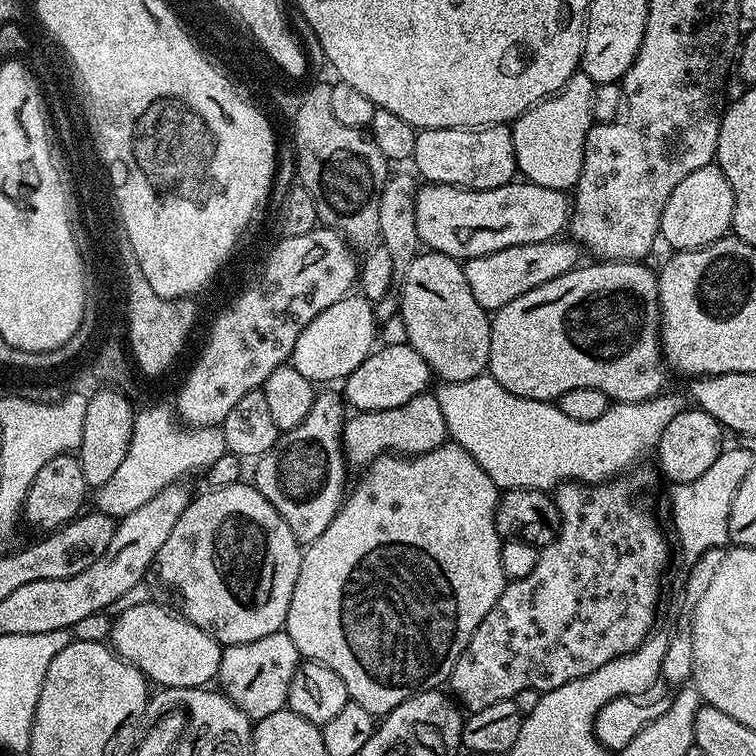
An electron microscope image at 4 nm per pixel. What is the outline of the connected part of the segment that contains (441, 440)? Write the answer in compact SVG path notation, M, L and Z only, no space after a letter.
M431 391L410 398L402 406L377 412L356 412L344 421L344 455L349 465L367 466L385 450L399 450L404 454L429 452L442 446L448 439L446 418L442 418L442 406Z

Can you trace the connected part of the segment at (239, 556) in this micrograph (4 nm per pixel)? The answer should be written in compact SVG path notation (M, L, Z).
M251 483L228 484L225 488L216 488L213 492L202 493L201 496L193 495L189 499L186 510L182 510L178 522L174 522L174 530L170 530L166 542L162 542L162 550L158 550L154 572L160 575L160 580L166 587L173 588L180 595L180 600L184 603L183 615L191 624L211 634L215 640L220 641L221 645L245 644L246 642L254 642L258 638L266 638L266 634L274 634L287 625L290 598L294 594L294 586L298 582L298 574L300 573L301 555L302 545L296 540L290 526L283 520L282 514L255 486Z

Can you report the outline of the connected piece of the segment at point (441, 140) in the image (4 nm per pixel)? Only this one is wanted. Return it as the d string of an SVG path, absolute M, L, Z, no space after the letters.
M508 124L485 128L421 128L414 142L411 163L429 184L457 184L459 188L497 188L517 179L512 130Z

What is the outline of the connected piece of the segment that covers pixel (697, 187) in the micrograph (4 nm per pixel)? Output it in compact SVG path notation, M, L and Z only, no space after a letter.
M710 163L705 168L694 170L694 174L686 174L686 178L674 186L674 194L670 194L662 210L659 239L663 243L665 240L672 250L701 248L720 240L729 235L735 201L734 190L719 166Z

